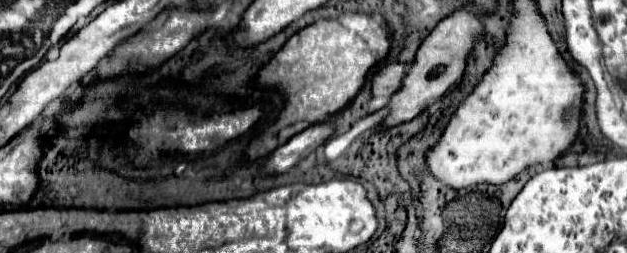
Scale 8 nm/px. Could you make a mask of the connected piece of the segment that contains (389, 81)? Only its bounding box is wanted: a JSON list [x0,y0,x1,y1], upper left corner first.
[372,62,410,96]

